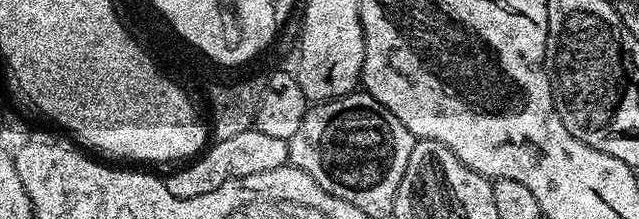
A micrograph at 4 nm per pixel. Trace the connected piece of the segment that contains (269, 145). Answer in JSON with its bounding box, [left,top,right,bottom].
[164,127,289,199]

